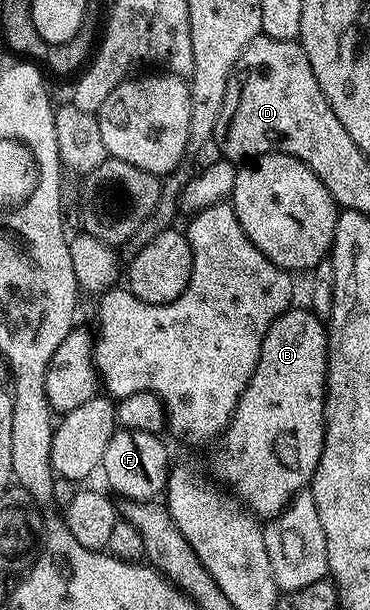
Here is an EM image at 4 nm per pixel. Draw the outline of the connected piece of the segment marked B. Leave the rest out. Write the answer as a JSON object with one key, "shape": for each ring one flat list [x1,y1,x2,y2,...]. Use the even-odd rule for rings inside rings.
{"shape":[[289,308,285,310,280,317,273,320,271,328,266,332,266,336,262,340,258,364,254,368,254,376,247,388,242,392,242,396,236,405,236,410,228,422,228,427,224,429,223,434,220,435,218,441,215,443,215,446,217,445,216,451,212,454,213,475,211,474,211,477,217,483,225,482,225,484,220,484,227,487,241,503,246,504,248,509,260,520,271,520,275,518,277,514,284,511,284,507,292,501,295,495,301,493,311,483,314,472,320,463,322,448,324,447,324,395,328,384,328,331,325,323,317,314,313,314,311,309,296,309]]}

